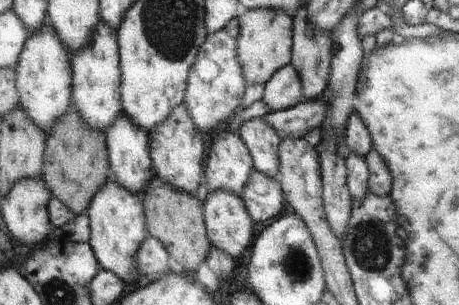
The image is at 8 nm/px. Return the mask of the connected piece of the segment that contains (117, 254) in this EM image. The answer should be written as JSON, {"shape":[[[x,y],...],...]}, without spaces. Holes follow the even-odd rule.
{"shape":[[[113,178],[93,199],[88,213],[90,219],[90,239],[88,240],[103,270],[113,271],[125,285],[137,283],[143,277],[140,267],[140,251],[145,239],[151,237],[148,229],[148,216],[143,197],[127,191]],[[129,275],[132,279],[129,282]]]}

